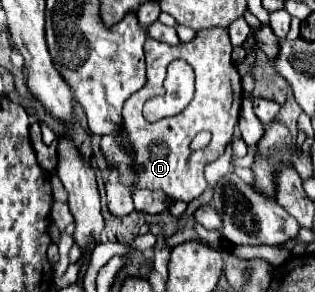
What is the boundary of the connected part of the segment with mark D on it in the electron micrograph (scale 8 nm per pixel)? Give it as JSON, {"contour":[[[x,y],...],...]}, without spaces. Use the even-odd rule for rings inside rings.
{"contour":[[[208,28],[198,30],[196,38],[192,38],[186,44],[180,46],[168,46],[168,44],[156,44],[158,48],[150,50],[150,38],[144,44],[146,54],[146,74],[148,74],[148,86],[144,90],[132,94],[128,102],[124,104],[124,124],[122,134],[132,142],[134,148],[134,160],[140,164],[140,174],[132,174],[132,158],[126,156],[126,152],[118,146],[116,136],[102,136],[102,150],[106,160],[110,162],[110,176],[106,178],[106,194],[108,194],[108,208],[116,216],[124,216],[132,212],[132,188],[150,188],[150,190],[164,190],[172,200],[192,202],[206,190],[206,178],[204,178],[204,166],[216,160],[224,154],[226,144],[230,142],[234,134],[234,126],[238,122],[240,102],[242,102],[242,86],[236,66],[230,60],[232,44],[228,30],[224,28]],[[174,60],[186,60],[196,74],[196,92],[192,102],[176,116],[162,118],[158,122],[148,122],[142,116],[142,104],[152,96],[158,94],[158,86],[162,86],[162,80],[166,76],[166,68]],[[208,130],[212,134],[210,144],[204,150],[192,150],[190,142],[192,138]]]}

